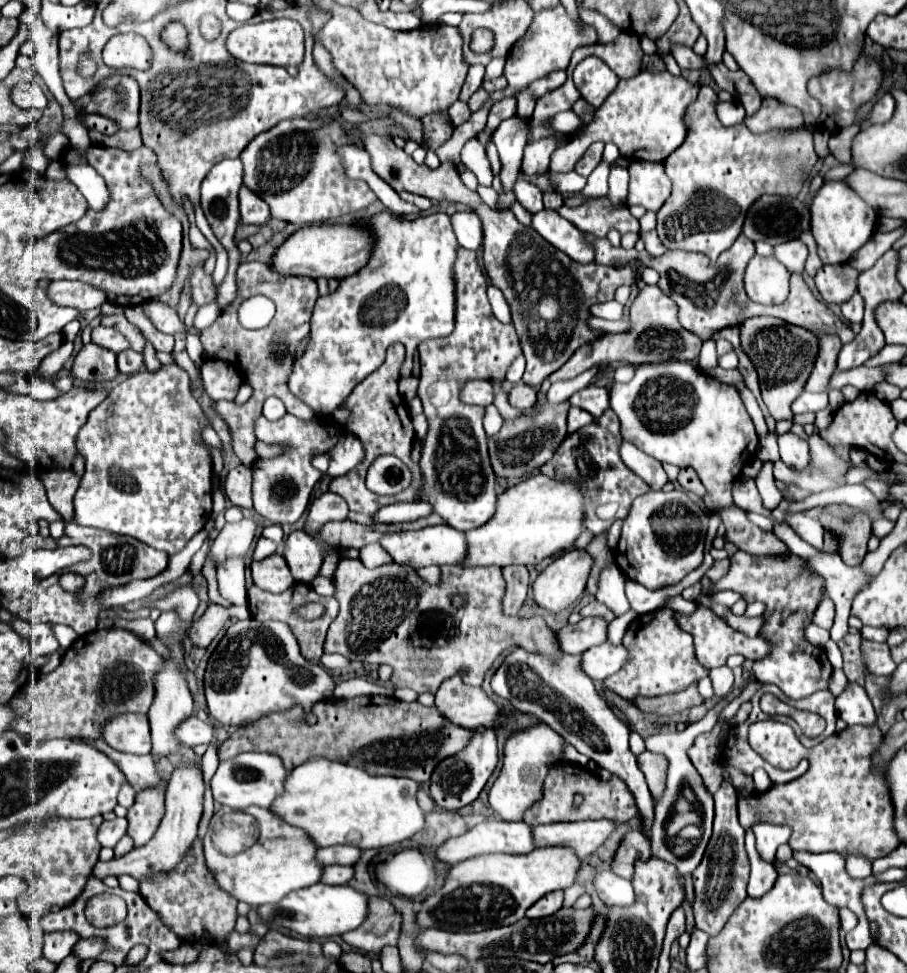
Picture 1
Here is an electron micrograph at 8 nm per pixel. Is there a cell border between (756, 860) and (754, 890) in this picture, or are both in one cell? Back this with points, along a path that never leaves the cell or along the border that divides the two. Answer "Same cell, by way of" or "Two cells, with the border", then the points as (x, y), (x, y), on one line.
Same cell, by way of (756, 875)

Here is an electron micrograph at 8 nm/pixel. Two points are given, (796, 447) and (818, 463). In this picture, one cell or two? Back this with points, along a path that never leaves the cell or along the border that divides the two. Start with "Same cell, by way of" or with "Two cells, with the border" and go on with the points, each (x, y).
Two cells, with the border (781, 459), (783, 462), (785, 462), (785, 464), (788, 464), (793, 468), (806, 468), (809, 465), (810, 458), (809, 440)

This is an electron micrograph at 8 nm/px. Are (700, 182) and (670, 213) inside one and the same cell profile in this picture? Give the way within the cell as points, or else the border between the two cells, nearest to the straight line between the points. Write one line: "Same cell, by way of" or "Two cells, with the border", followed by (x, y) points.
Same cell, by way of (686, 196)

